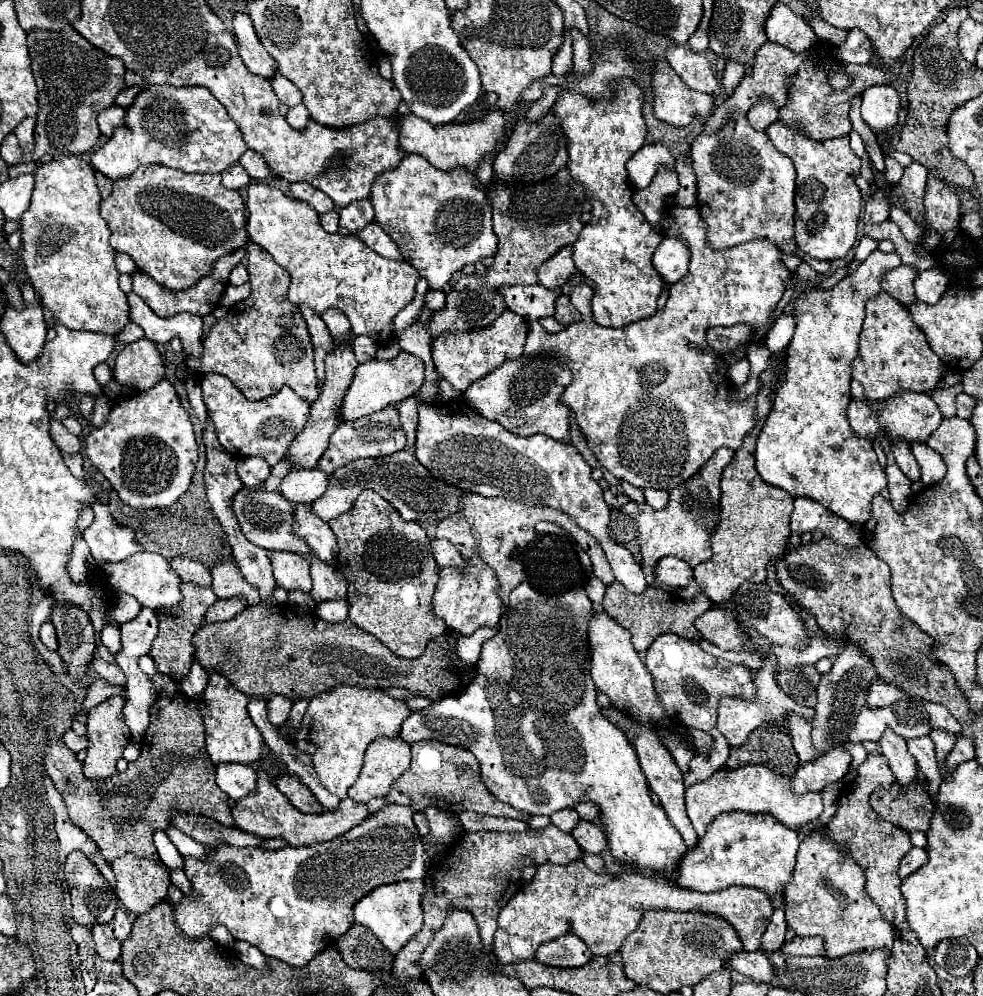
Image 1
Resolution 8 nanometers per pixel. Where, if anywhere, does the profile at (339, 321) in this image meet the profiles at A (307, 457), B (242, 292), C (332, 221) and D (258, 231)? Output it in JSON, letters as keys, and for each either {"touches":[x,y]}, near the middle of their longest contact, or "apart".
{"A":{"touches":[343,340]},"B":"apart","C":"apart","D":{"touches":[343,314]}}

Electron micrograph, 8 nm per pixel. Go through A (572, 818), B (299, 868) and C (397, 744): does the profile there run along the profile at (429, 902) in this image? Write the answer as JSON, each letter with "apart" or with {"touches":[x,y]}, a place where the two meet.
{"A":{"touches":[560,829]},"B":{"touches":[426,870]},"C":"apart"}

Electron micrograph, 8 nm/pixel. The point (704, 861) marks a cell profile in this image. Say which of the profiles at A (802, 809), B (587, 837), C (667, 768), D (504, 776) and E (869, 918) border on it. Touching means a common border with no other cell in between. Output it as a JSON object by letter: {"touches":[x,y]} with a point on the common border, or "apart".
{"A":{"touches":[751,813]},"B":"apart","C":{"touches":[696,845]},"D":{"touches":[680,863]},"E":{"touches":[792,872]}}

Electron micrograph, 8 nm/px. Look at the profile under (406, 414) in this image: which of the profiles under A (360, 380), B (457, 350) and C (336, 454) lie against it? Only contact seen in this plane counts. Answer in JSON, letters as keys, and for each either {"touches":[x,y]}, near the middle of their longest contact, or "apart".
{"A":{"touches":[403,399]},"B":"apart","C":{"touches":[400,426]}}

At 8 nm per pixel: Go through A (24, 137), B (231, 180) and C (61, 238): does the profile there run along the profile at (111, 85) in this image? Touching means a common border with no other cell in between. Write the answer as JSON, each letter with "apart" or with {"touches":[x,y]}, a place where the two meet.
{"A":{"touches":[33,137]},"B":"apart","C":{"touches":[67,154]}}

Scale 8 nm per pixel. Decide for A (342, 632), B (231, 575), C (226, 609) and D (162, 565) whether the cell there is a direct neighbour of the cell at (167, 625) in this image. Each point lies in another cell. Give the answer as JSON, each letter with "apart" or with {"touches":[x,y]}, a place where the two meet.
{"A":{"touches":[192,654]},"B":{"touches":[214,592]},"C":{"touches":[207,609]},"D":{"touches":[180,602]}}

